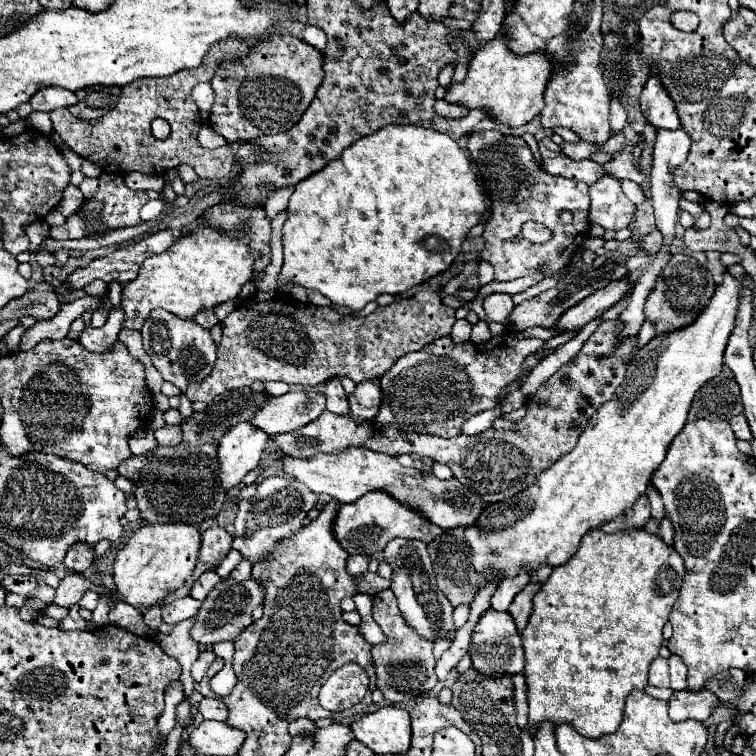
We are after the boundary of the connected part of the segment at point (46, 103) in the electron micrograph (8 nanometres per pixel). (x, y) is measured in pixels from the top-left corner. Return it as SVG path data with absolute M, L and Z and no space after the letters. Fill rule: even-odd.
M43 87L29 99L35 111L53 111L59 107L71 107L75 101L77 101L75 93L63 87Z

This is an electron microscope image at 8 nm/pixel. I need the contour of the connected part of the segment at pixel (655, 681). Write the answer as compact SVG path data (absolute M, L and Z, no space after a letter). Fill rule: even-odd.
M655 657L655 661L651 661L651 665L649 665L649 685L669 687L669 665L667 665L667 659Z

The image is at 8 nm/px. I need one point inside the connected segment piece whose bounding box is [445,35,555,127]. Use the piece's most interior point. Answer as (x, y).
(511, 86)

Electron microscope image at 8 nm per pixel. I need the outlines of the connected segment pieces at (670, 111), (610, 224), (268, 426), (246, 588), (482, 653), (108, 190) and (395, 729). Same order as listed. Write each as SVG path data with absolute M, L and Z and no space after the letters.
M657 67L651 71L645 83L645 89L641 91L641 111L647 117L647 121L655 125L655 129L681 127L681 121L675 109L675 101L671 99L669 91L661 83Z
M603 175L589 187L591 209L589 223L597 223L603 229L619 231L629 225L635 205L621 191L619 181L613 175Z
M289 391L281 397L271 397L263 405L263 409L255 413L251 423L257 425L259 429L265 429L265 433L269 435L279 435L279 433L301 429L301 425L305 427L309 421L317 419L323 411L325 411L325 395L321 391Z
M253 577L245 581L235 579L223 579L219 585L213 587L213 591L203 601L203 607L199 609L199 615L191 627L191 639L197 643L203 643L207 647L219 643L219 641L233 641L241 633L243 627L251 625L251 613L265 601L265 585L261 581L253 581Z
M493 609L485 611L473 629L469 655L475 671L479 671L485 677L501 679L501 677L511 677L521 673L525 667L525 657L523 657L521 637L513 625L513 617L509 617L509 613L497 613Z
M103 173L99 177L97 195L89 201L101 201L103 211L99 217L101 227L117 229L117 227L133 227L141 223L139 211L149 201L145 191L133 191L125 185L121 175Z
M381 707L375 713L363 715L351 723L355 739L365 743L373 753L405 753L407 751L407 729L401 723L397 707Z

